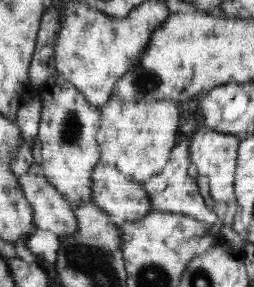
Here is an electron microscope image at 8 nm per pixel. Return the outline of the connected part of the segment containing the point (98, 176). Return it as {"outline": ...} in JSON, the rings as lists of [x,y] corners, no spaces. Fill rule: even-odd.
{"outline":[[[102,160],[92,169],[91,189],[91,203],[116,224],[142,220],[154,211],[142,183],[127,178]]]}

